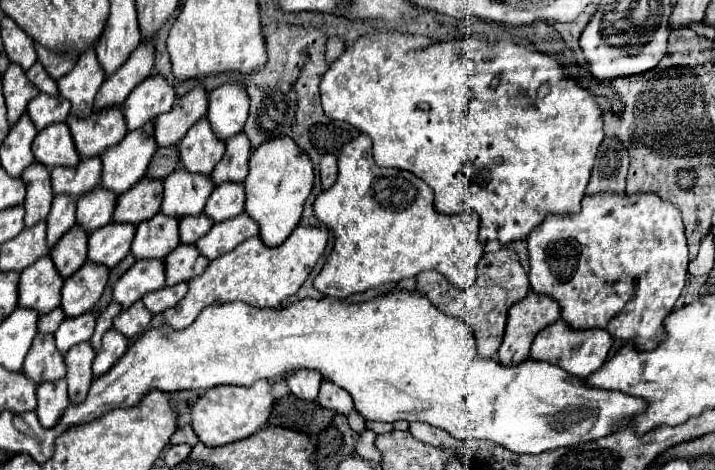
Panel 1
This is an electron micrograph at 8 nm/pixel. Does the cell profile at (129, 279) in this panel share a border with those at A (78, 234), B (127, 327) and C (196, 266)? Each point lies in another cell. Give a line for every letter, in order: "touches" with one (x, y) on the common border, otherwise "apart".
A: apart
B: touches (131, 304)
C: touches (165, 274)

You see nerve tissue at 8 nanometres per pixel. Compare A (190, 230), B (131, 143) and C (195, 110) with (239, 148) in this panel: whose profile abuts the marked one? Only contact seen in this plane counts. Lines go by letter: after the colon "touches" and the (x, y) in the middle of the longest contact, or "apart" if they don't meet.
A: apart
B: apart
C: apart

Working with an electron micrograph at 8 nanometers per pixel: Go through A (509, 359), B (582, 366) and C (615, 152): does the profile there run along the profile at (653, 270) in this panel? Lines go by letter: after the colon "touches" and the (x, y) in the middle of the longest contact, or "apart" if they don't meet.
A: touches (550, 296)
B: touches (587, 328)
C: touches (605, 192)

